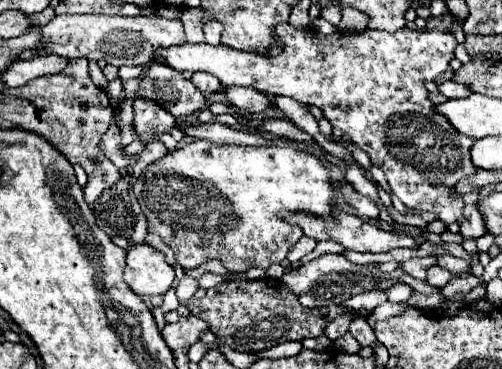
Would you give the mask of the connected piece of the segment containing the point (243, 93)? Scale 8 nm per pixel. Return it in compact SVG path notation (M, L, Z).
M226 88L226 98L228 104L234 104L246 112L254 112L254 114L264 114L270 108L274 108L272 102L268 102L268 96L260 94L258 90L252 88Z

